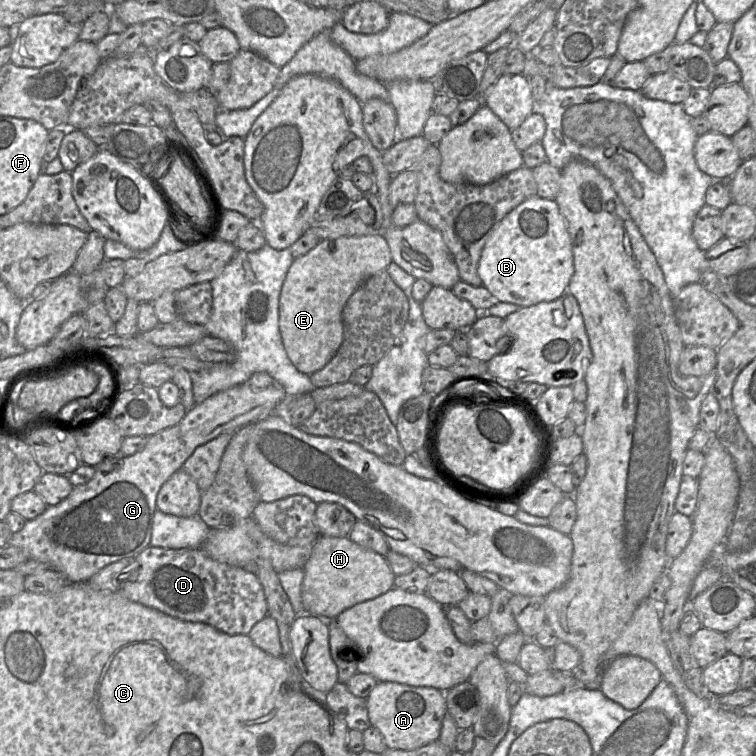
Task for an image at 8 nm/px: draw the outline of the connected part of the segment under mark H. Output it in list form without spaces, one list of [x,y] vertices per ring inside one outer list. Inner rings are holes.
[[[319,536],[303,570],[301,598],[304,614],[326,621],[335,620],[344,610],[394,587],[395,575],[385,557],[359,546],[348,537]]]

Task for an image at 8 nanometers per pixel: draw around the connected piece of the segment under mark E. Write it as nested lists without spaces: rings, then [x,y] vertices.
[[[381,233],[324,239],[308,253],[294,259],[280,293],[279,329],[286,353],[298,371],[311,375],[335,356],[343,341],[342,312],[346,302],[366,279],[387,269],[391,262],[389,245]]]

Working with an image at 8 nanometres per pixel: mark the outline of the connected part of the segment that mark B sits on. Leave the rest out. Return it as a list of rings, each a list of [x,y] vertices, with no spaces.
[[[538,195],[510,211],[490,235],[481,252],[478,275],[498,300],[529,307],[562,296],[574,273],[571,238],[555,200]]]

